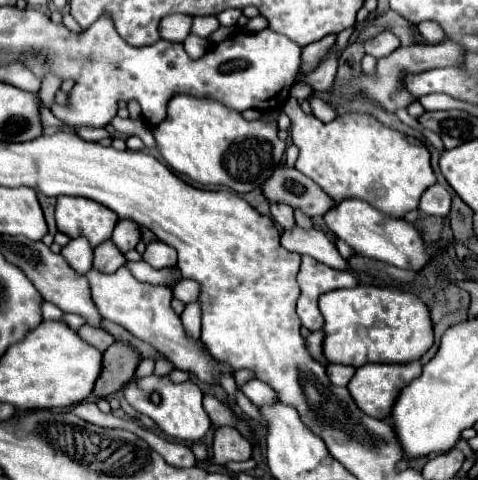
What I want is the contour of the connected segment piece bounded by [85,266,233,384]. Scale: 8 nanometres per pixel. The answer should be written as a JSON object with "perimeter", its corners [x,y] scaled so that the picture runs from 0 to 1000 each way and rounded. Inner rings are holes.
{"perimeter":[[[253,554],[236,571],[215,571],[203,558],[190,558],[178,575],[186,583],[190,621],[207,646],[211,663],[262,679],[278,700],[324,721],[345,746],[354,746],[366,758],[366,767],[408,779],[429,800],[458,800],[462,779],[487,779],[487,771],[471,754],[462,754],[437,738],[437,729],[425,721],[421,708],[404,708],[387,692],[379,663],[358,642],[358,625],[362,625],[358,600],[291,588],[278,579],[278,571],[270,567],[266,554]],[[236,583],[257,588],[262,596],[245,596],[245,592],[236,592]]]}

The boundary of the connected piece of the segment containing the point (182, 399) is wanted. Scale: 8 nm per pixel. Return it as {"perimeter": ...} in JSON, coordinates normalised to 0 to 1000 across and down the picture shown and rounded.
{"perimeter":[[[303,783],[291,788],[274,800],[266,800],[257,808],[257,825],[262,833],[291,854],[295,863],[320,871],[328,879],[328,888],[358,913],[366,917],[400,917],[412,921],[421,917],[437,892],[441,892],[441,875],[437,863],[425,850],[425,817],[408,796],[383,796],[383,800],[366,800],[358,796],[354,783]]]}

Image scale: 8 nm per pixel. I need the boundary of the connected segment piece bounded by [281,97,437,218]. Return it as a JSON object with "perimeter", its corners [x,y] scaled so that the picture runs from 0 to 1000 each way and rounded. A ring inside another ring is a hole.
{"perimeter":[[[611,202],[588,229],[613,254],[613,300],[630,313],[617,350],[659,375],[701,421],[755,413],[805,446],[843,454],[851,442],[877,433],[881,404],[914,379],[897,338],[897,313],[843,275],[801,263],[785,242],[730,233],[680,258],[655,238],[638,242],[623,210]]]}

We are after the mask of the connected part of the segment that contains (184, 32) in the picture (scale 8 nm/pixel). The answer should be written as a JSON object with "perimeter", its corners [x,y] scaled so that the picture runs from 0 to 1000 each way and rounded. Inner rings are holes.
{"perimeter":[[[387,29],[345,33],[333,50],[333,75],[345,79],[345,83],[383,88],[400,67],[400,46],[404,46],[404,38],[387,33]]]}

